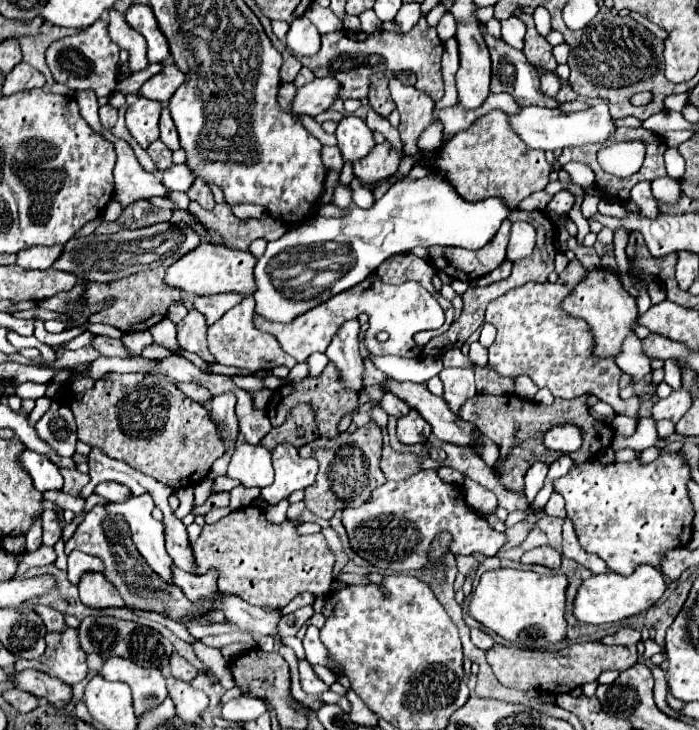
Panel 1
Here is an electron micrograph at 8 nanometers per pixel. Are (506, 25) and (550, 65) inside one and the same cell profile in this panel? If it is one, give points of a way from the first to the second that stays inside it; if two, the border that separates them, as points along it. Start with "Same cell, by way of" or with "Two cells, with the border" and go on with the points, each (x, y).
Two cells, with the border (513, 15), (520, 18), (521, 22), (526, 26), (526, 34), (524, 39), (522, 39), (522, 51)

